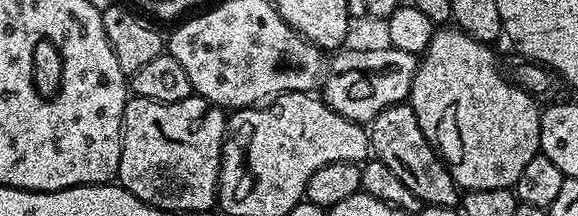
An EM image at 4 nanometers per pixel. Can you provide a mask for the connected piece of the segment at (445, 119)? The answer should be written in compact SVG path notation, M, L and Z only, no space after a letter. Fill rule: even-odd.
M448 26L443 30L437 31L432 37L430 46L422 54L422 59L417 63L414 82L412 83L412 95L410 103L414 114L418 118L418 126L422 126L422 134L434 142L434 147L440 153L441 160L448 166L452 173L456 187L461 190L473 192L474 190L498 190L499 188L512 188L517 182L522 169L526 167L526 162L534 158L540 152L540 113L541 105L533 97L526 95L521 88L516 87L507 75L496 65L496 56L492 53L493 49L480 40L470 38L465 32L457 30L455 27Z

